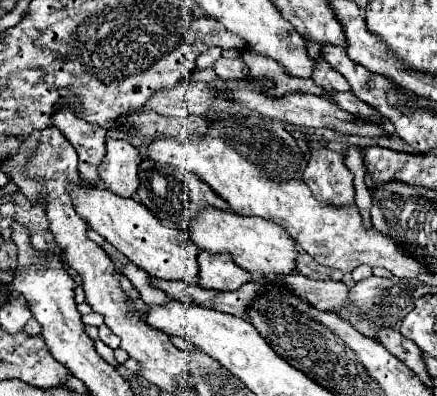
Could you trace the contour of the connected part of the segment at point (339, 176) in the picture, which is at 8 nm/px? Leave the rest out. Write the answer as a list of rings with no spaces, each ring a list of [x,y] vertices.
[[[309,142],[311,158],[303,172],[303,182],[309,184],[313,196],[325,204],[355,204],[353,174],[343,162],[343,154]]]

